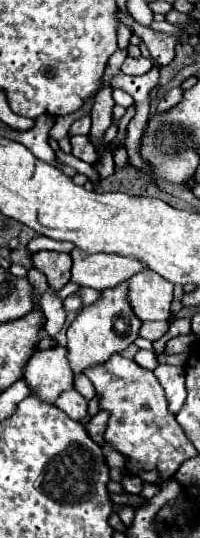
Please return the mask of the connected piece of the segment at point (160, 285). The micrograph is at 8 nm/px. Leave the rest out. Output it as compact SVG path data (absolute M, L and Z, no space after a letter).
M146 269L128 279L128 303L140 321L168 321L172 289L170 281Z

